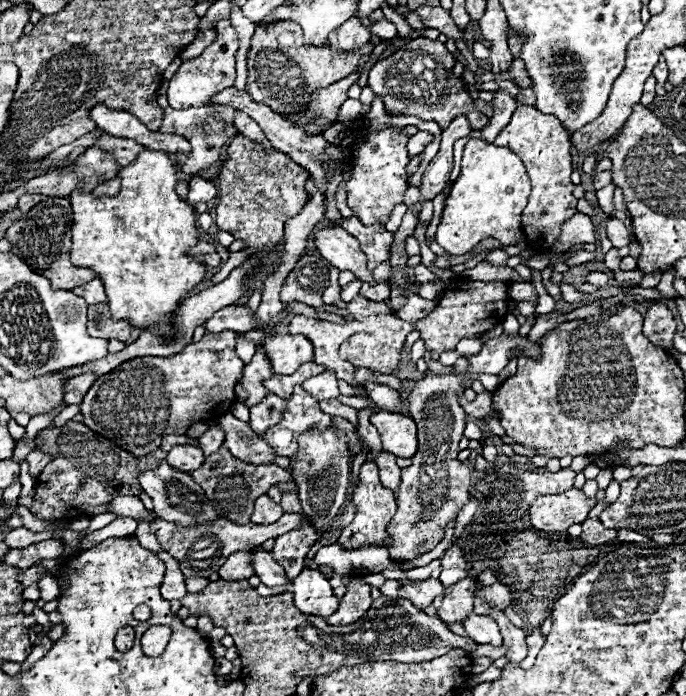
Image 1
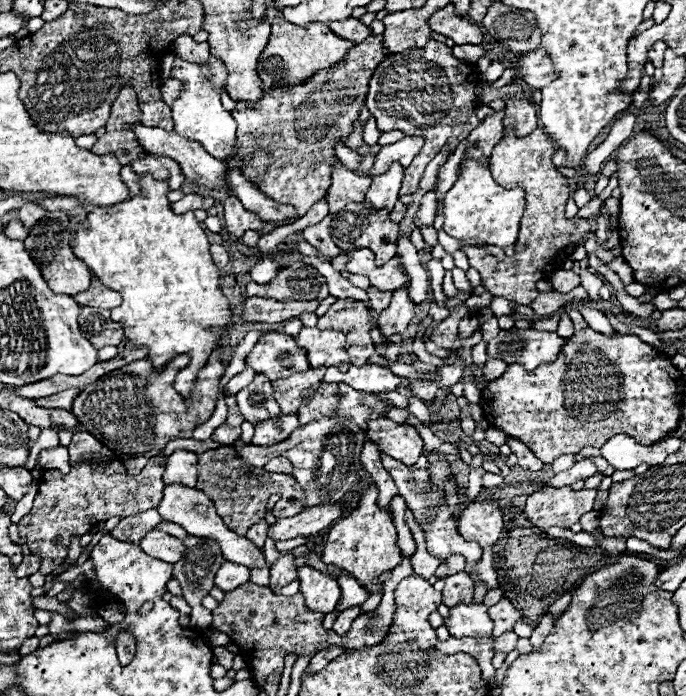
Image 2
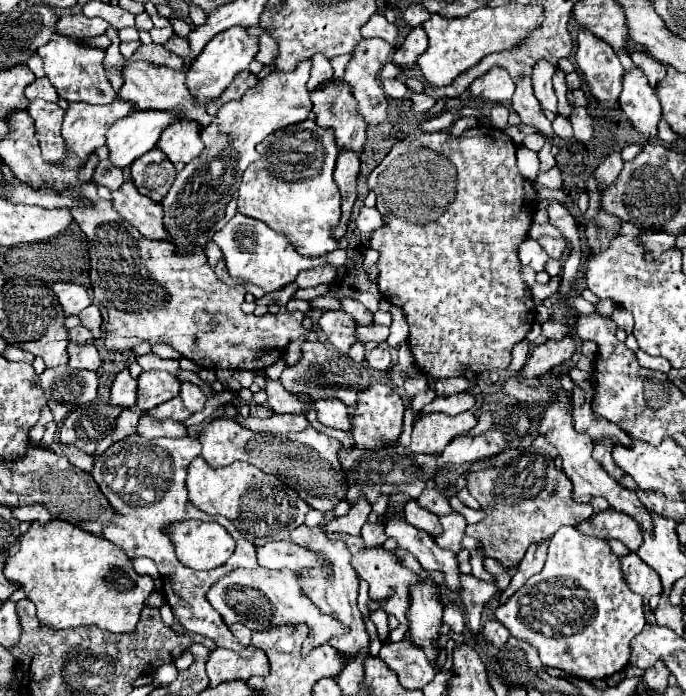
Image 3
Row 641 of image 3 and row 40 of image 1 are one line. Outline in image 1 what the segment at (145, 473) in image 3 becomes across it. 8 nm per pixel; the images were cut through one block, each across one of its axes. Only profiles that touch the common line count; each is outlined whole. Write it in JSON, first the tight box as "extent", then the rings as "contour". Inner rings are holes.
{"extent":[168,18,238,108],"contour":[[[226,18],[218,20],[216,26],[216,38],[210,46],[204,48],[204,52],[188,62],[182,62],[182,66],[178,68],[178,72],[168,80],[168,102],[170,102],[170,108],[190,108],[190,106],[204,106],[204,104],[210,104],[210,98],[224,90],[224,88],[230,88],[234,84],[234,54],[238,50],[238,38],[236,38],[236,32],[234,28],[226,22]]]}

